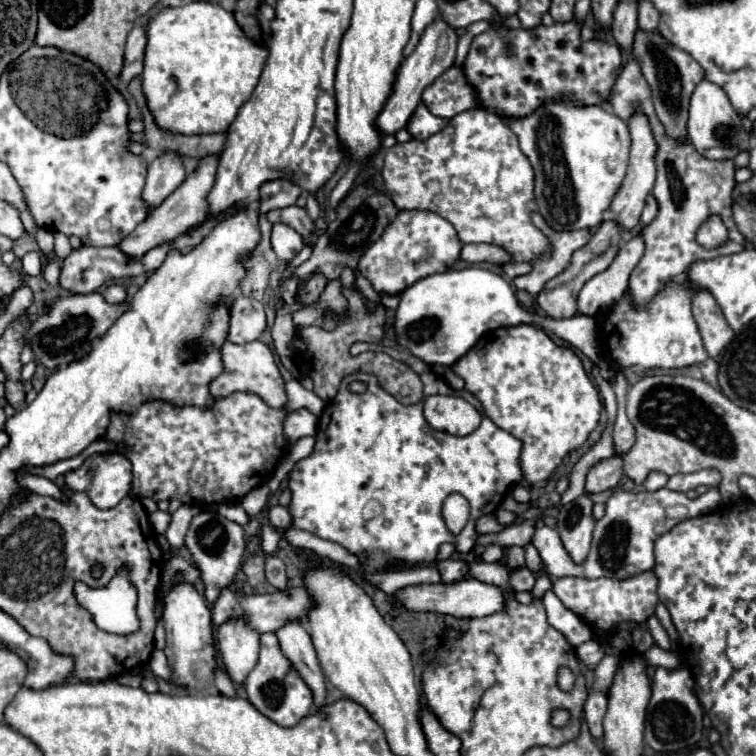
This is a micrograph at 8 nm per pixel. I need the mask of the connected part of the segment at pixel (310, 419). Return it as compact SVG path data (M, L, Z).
M298 409L286 415L284 419L284 439L294 445L300 437L316 435L318 417L312 415L308 409Z

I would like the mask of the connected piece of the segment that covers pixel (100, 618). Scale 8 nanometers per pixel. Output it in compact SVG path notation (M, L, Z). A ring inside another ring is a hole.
M122 565L116 575L110 579L108 585L104 587L88 587L82 581L74 583L74 597L76 603L82 605L90 615L92 621L96 623L98 629L106 631L106 633L114 633L114 635L132 635L140 629L140 619L136 613L136 605L138 605L138 591L134 587L134 583L130 581L130 571L126 565Z

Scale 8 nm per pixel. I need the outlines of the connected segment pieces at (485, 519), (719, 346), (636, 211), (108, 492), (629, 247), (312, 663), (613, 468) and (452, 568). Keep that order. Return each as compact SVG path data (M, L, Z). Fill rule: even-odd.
M482 515L480 519L476 519L476 531L480 535L484 535L484 533L500 533L502 529L504 529L504 525L500 525L494 515Z
M696 291L692 311L696 325L702 327L702 343L708 357L716 357L732 341L734 331L728 327L716 299L708 291Z
M640 113L632 115L632 119L628 121L630 127L630 135L632 135L632 149L630 149L630 163L628 163L628 171L626 177L620 185L620 189L616 191L612 203L610 203L610 211L614 215L614 221L622 227L622 229L634 229L640 221L640 213L644 209L646 203L646 195L652 191L654 187L654 179L656 179L656 163L654 163L654 155L656 155L656 141L652 137L652 129L648 125L648 119Z
M94 453L90 457L86 457L84 463L78 469L68 471L64 475L64 485L70 491L84 491L84 493L88 493L90 501L98 509L112 509L126 495L132 493L132 463L130 463L128 457L124 457L120 453Z
M640 235L626 241L620 247L612 265L606 271L594 275L582 287L582 291L578 295L578 311L582 315L590 315L590 317L596 317L596 315L608 311L628 289L628 277L630 277L632 269L636 267L636 263L642 259L644 249L644 239Z
M288 623L288 627L282 627L280 631L276 631L276 637L280 641L280 649L284 657L292 663L292 667L298 671L298 675L312 691L314 707L322 709L326 705L328 689L326 689L324 673L316 659L316 651L308 635L308 629L302 627L300 623Z
M614 455L610 459L604 459L596 463L586 479L586 491L588 493L600 493L606 489L614 489L622 479L622 457Z
M444 559L444 561L434 561L434 565L438 565L440 569L441 580L444 583L454 583L466 577L468 567L464 561L460 559Z

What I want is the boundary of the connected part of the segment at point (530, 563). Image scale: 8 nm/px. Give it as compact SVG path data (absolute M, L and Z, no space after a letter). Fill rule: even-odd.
M530 543L530 545L526 545L526 567L530 569L530 571L544 571L544 563L542 563L542 559L540 559L540 555L538 555L538 551L536 551L536 547Z

